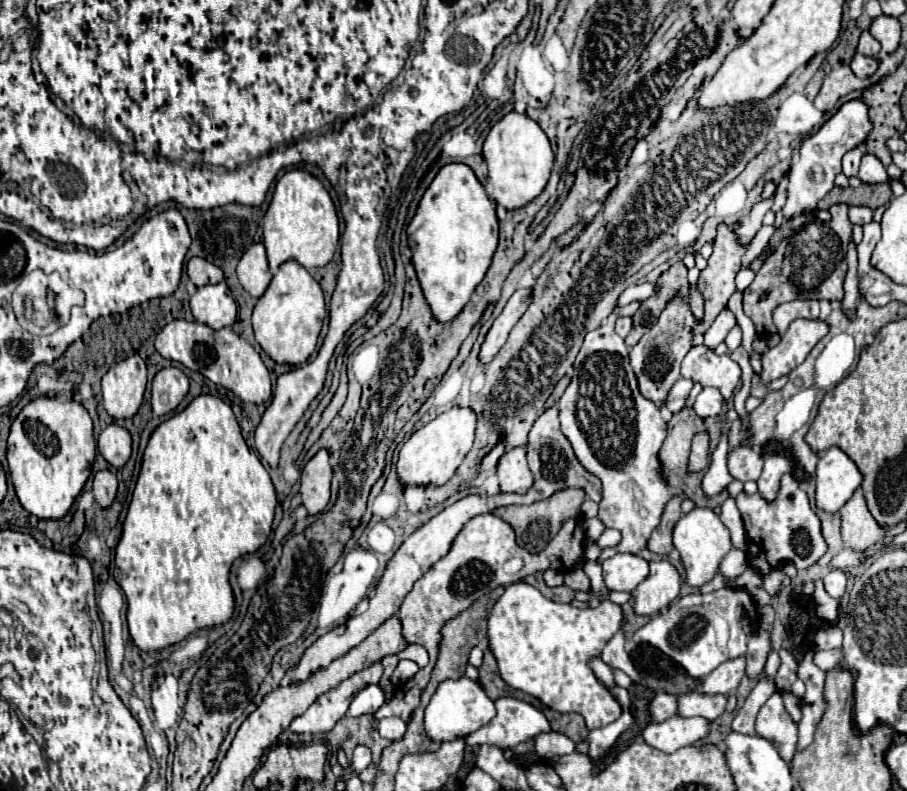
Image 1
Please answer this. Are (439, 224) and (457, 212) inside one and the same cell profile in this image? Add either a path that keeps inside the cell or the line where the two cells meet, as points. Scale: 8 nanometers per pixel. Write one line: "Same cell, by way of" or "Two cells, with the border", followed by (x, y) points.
Same cell, by way of (448, 215)

